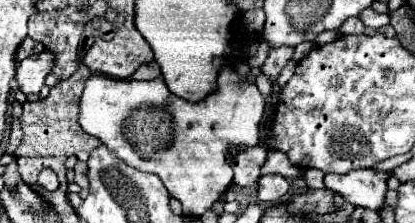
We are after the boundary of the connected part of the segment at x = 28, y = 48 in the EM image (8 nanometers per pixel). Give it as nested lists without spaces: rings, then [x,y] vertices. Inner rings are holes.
[[[28,39],[28,43],[24,41],[20,47],[18,47],[18,51],[16,51],[16,61],[22,61],[22,59],[26,59],[26,57],[30,57],[30,55],[38,55],[38,53],[42,53],[44,51],[44,45],[42,43],[38,43],[38,41],[34,41],[34,39]]]

